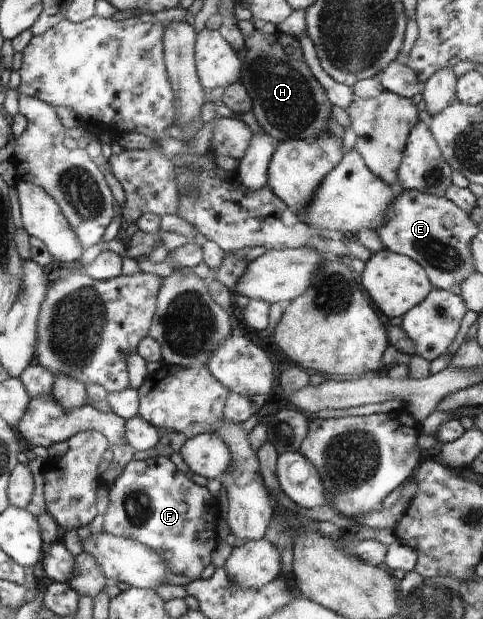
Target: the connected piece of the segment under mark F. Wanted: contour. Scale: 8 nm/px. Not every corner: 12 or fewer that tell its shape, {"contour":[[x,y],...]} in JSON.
{"contour":[[168,457],[133,459],[104,532],[170,572],[210,565],[220,507]]}

